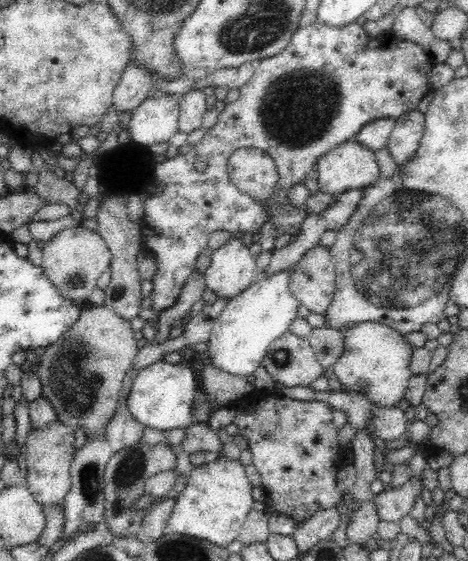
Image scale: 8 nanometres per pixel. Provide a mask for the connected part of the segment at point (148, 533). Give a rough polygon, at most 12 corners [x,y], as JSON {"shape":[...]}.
{"shape":[[176,500],[154,504],[144,517],[134,513],[123,538],[147,544],[168,532]]}

